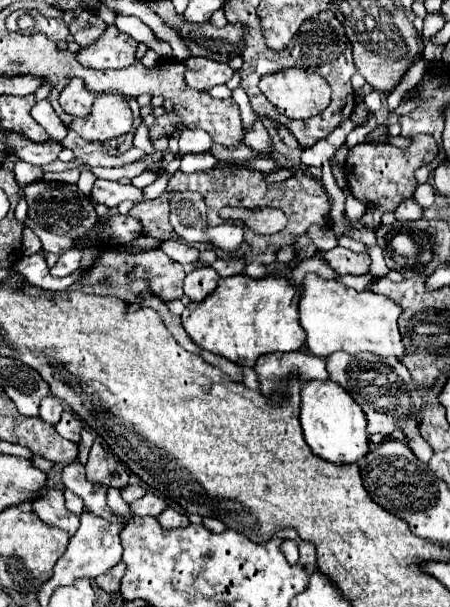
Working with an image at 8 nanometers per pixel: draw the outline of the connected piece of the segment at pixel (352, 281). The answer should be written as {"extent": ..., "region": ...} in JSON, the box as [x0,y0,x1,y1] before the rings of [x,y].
{"extent":[339,273,373,291],"region":[[[367,273],[367,275],[343,275],[343,277],[339,277],[339,281],[347,287],[353,287],[355,291],[365,291],[369,287],[369,283],[373,281],[373,277],[371,277],[371,273]]]}

